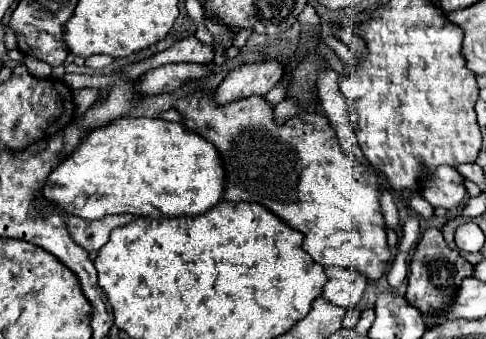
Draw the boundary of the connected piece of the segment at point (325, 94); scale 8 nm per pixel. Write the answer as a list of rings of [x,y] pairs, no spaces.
[[[323,72],[323,76],[319,76],[319,102],[325,110],[325,116],[329,118],[331,126],[335,128],[343,152],[347,156],[355,156],[359,162],[367,164],[367,160],[363,158],[363,152],[357,144],[357,136],[353,132],[353,126],[349,122],[347,116],[347,102],[343,98],[343,94],[339,92],[339,74],[337,72]]]

